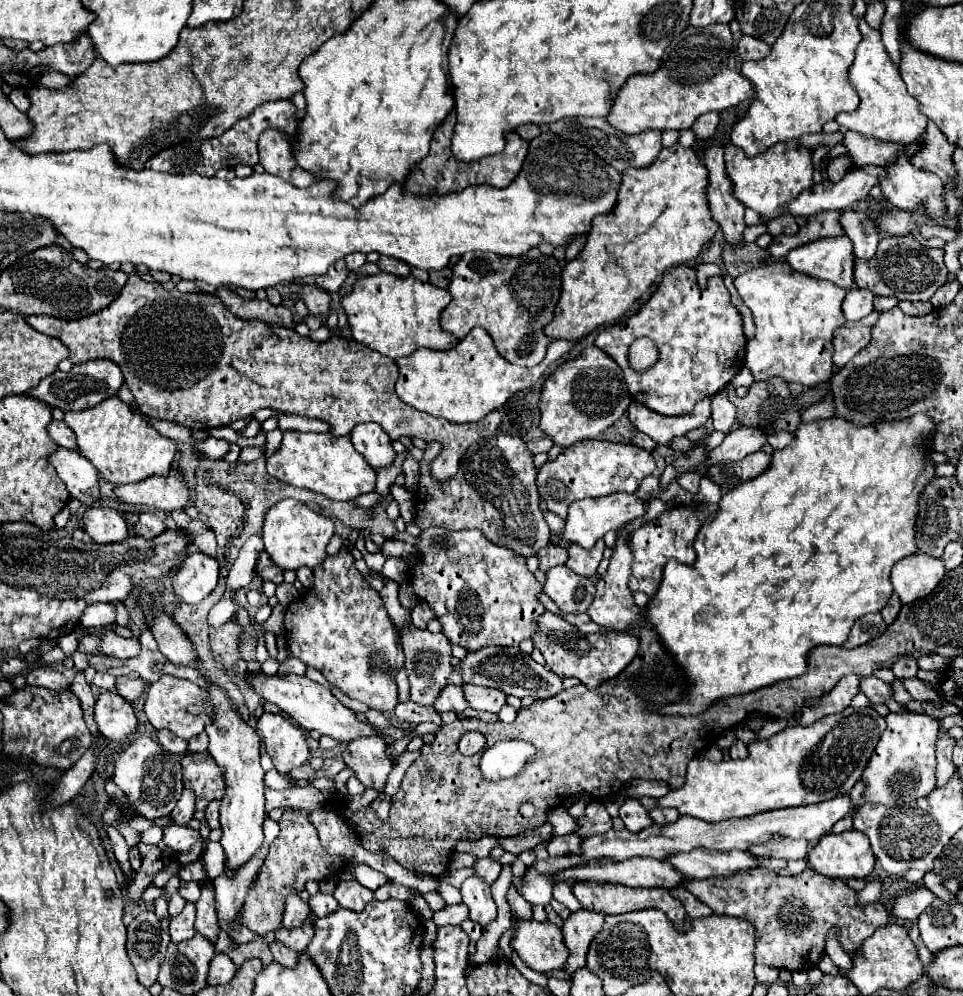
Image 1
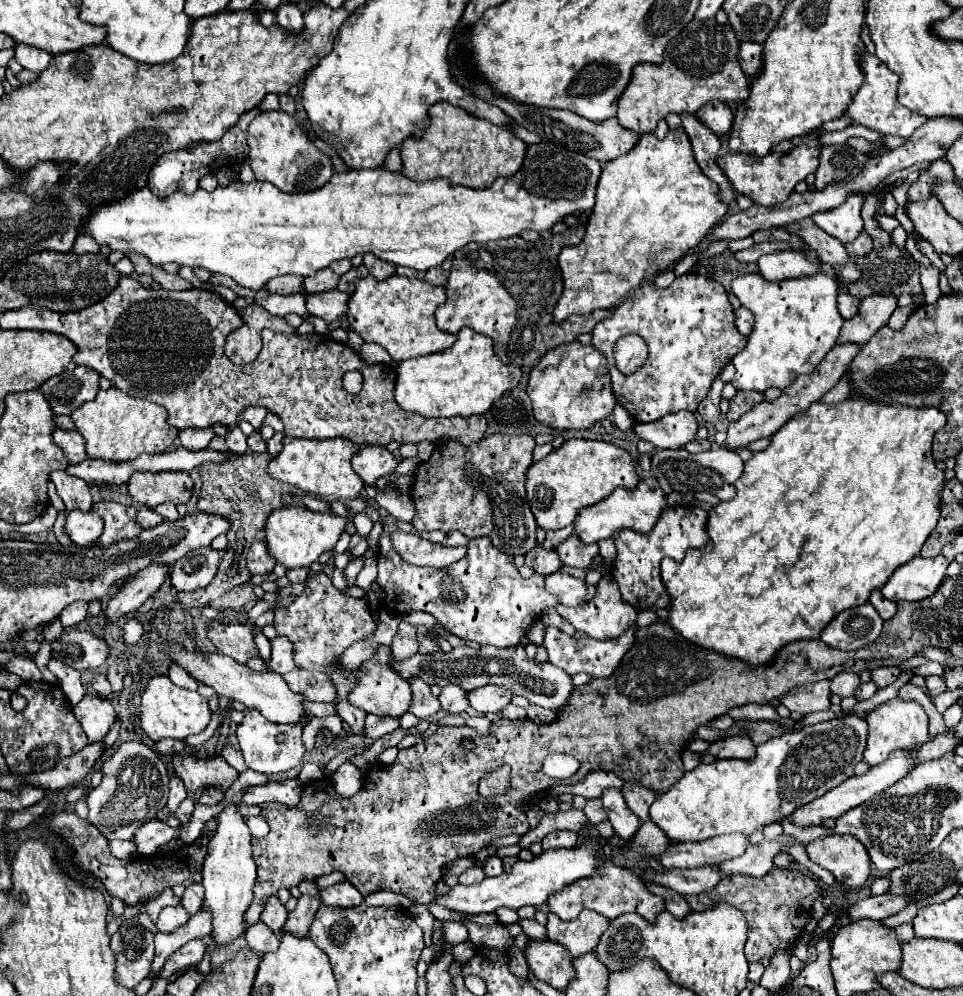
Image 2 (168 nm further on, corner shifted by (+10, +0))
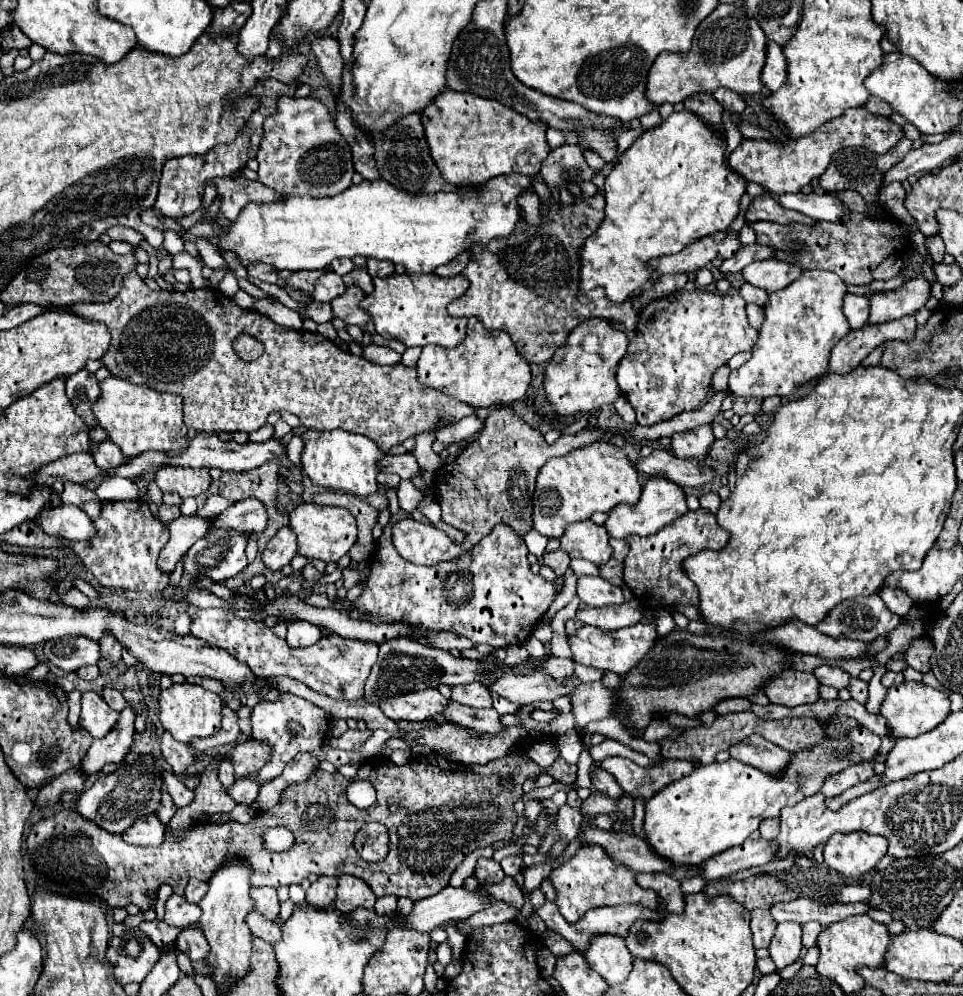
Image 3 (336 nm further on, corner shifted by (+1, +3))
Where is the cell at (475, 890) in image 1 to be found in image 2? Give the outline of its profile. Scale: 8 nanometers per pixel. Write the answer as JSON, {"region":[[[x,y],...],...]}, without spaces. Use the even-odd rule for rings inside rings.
{"region":[[[473,866],[473,868],[469,868],[467,872],[463,872],[461,876],[459,876],[459,882],[461,884],[477,884],[477,882],[481,882],[485,878],[485,872],[483,872],[483,868],[481,866]]]}

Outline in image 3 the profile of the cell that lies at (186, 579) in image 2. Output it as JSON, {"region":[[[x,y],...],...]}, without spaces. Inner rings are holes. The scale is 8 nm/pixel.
{"region":[[[214,531],[202,537],[202,541],[194,543],[184,557],[184,573],[192,579],[212,579],[212,581],[226,581],[240,573],[246,561],[246,535],[222,537],[218,533],[228,531]]]}

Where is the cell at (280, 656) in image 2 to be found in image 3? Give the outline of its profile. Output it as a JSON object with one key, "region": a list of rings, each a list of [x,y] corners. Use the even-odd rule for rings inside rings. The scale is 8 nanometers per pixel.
{"region":[[[288,623],[288,645],[292,649],[296,647],[308,647],[308,645],[314,645],[318,639],[322,637],[320,629],[312,623]]]}

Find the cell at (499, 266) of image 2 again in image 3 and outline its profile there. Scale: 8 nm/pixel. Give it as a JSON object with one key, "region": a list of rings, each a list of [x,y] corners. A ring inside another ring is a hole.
{"region":[[[596,195],[596,197],[578,199],[576,205],[572,205],[572,207],[564,207],[564,205],[560,205],[558,199],[554,199],[554,205],[541,212],[541,215],[542,229],[532,229],[530,225],[526,225],[522,218],[522,225],[518,225],[518,229],[514,231],[512,237],[498,237],[493,238],[486,245],[479,243],[472,245],[469,250],[468,265],[462,271],[462,275],[468,279],[470,287],[460,299],[456,299],[448,305],[448,313],[452,317],[478,317],[488,331],[494,331],[494,329],[506,331],[512,337],[512,341],[516,345],[516,351],[530,365],[550,361],[554,351],[560,345],[564,345],[566,335],[574,327],[578,327],[580,323],[584,323],[588,319],[602,317],[606,321],[620,321],[628,327],[628,331],[634,331],[636,317],[638,317],[638,311],[632,307],[630,299],[624,301],[622,305],[614,305],[614,303],[606,301],[602,289],[580,295],[580,299],[578,299],[578,277],[580,277],[578,247],[604,221],[604,197]]]}

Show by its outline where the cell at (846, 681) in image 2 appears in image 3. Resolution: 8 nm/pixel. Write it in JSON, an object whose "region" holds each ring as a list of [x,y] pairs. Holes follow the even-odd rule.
{"region":[[[820,665],[814,675],[818,677],[818,681],[822,685],[830,685],[834,689],[846,689],[848,683],[850,683],[850,673],[846,673],[844,669],[838,669],[838,667],[830,667],[830,665]]]}

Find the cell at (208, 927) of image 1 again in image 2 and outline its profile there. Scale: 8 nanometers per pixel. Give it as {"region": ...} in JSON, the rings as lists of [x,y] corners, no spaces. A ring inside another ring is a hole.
{"region":[[[201,884],[187,886],[185,894],[181,898],[181,904],[183,904],[183,908],[187,908],[189,914],[197,914],[201,910],[201,904],[203,904],[203,888],[201,888]]]}

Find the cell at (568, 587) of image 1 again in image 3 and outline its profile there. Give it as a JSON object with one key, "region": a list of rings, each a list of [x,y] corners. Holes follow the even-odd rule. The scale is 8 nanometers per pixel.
{"region":[[[590,575],[578,577],[578,597],[582,603],[594,607],[624,603],[624,593],[620,587],[608,583],[602,577],[590,577]]]}

